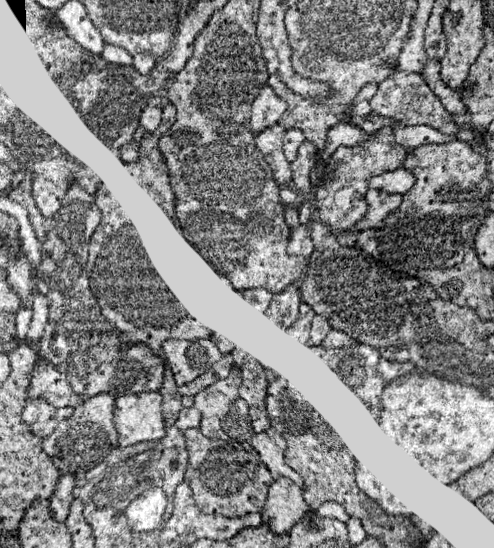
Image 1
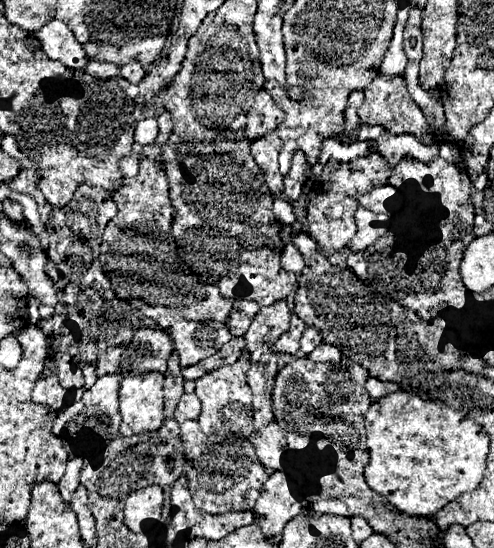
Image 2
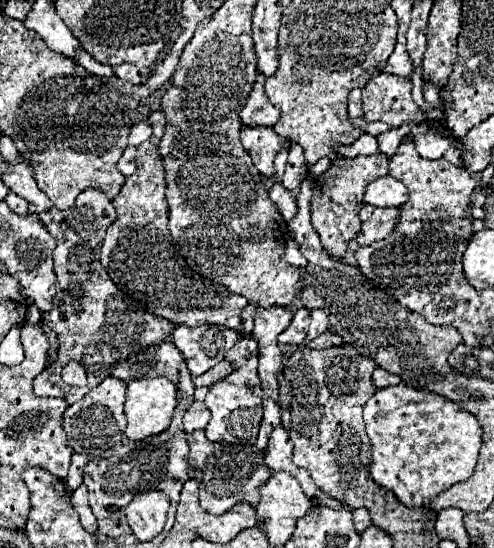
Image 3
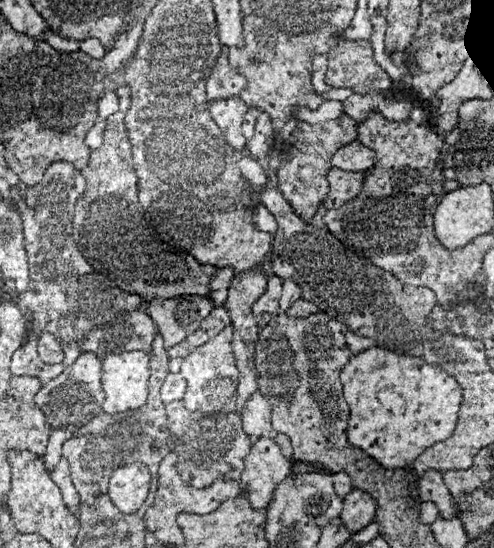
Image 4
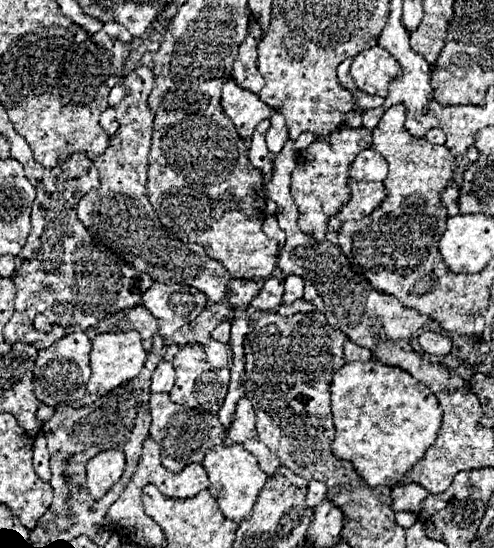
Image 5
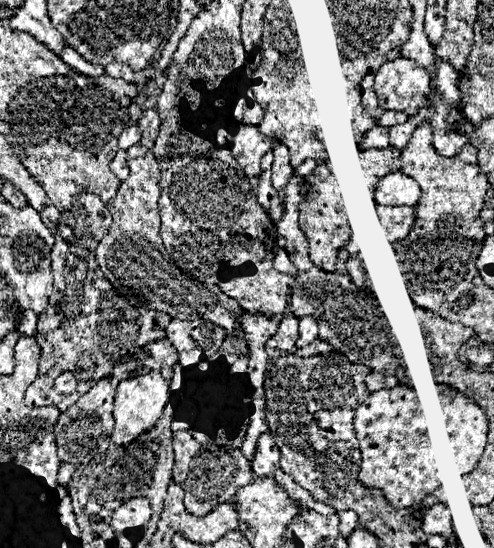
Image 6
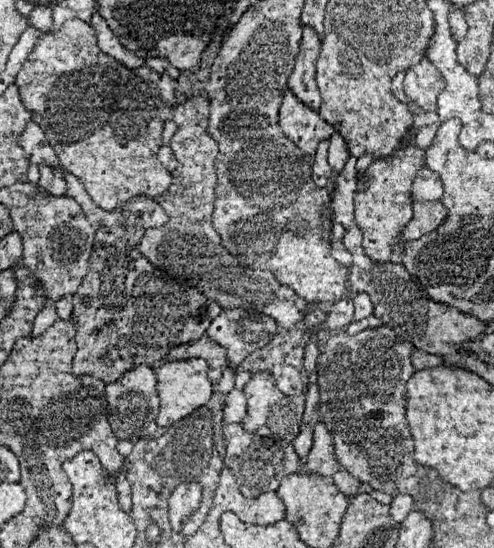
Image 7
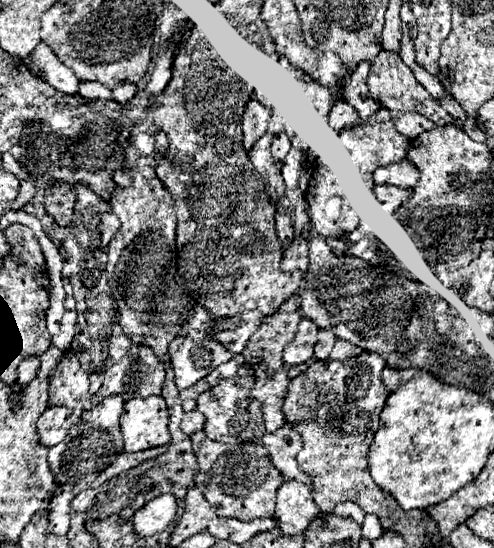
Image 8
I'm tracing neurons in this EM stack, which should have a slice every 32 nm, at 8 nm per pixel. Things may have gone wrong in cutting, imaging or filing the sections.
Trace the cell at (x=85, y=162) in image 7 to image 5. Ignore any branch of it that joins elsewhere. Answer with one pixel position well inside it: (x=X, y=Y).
(x=55, y=80)

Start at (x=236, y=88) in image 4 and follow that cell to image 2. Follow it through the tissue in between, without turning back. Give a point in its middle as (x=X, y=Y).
(x=264, y=117)

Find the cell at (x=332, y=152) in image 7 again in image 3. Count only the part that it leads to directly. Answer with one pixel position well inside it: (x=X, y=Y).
(x=297, y=171)

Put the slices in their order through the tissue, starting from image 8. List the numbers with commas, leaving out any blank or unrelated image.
8, 1, 2, 4, 3, 6, 5, 7

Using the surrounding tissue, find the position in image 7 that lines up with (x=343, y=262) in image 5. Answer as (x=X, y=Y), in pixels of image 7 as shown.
(x=405, y=279)

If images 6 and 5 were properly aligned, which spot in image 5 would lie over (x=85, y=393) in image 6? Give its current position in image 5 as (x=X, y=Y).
(x=62, y=339)

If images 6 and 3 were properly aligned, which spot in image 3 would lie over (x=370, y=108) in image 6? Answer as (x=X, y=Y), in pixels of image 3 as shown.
(x=358, y=118)

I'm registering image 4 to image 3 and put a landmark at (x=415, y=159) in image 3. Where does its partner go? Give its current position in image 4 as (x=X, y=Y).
(x=382, y=121)

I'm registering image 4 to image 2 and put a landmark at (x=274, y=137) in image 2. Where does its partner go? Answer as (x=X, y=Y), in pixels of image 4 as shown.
(x=237, y=102)

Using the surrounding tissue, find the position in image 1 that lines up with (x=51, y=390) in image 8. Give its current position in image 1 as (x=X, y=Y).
(x=28, y=389)

